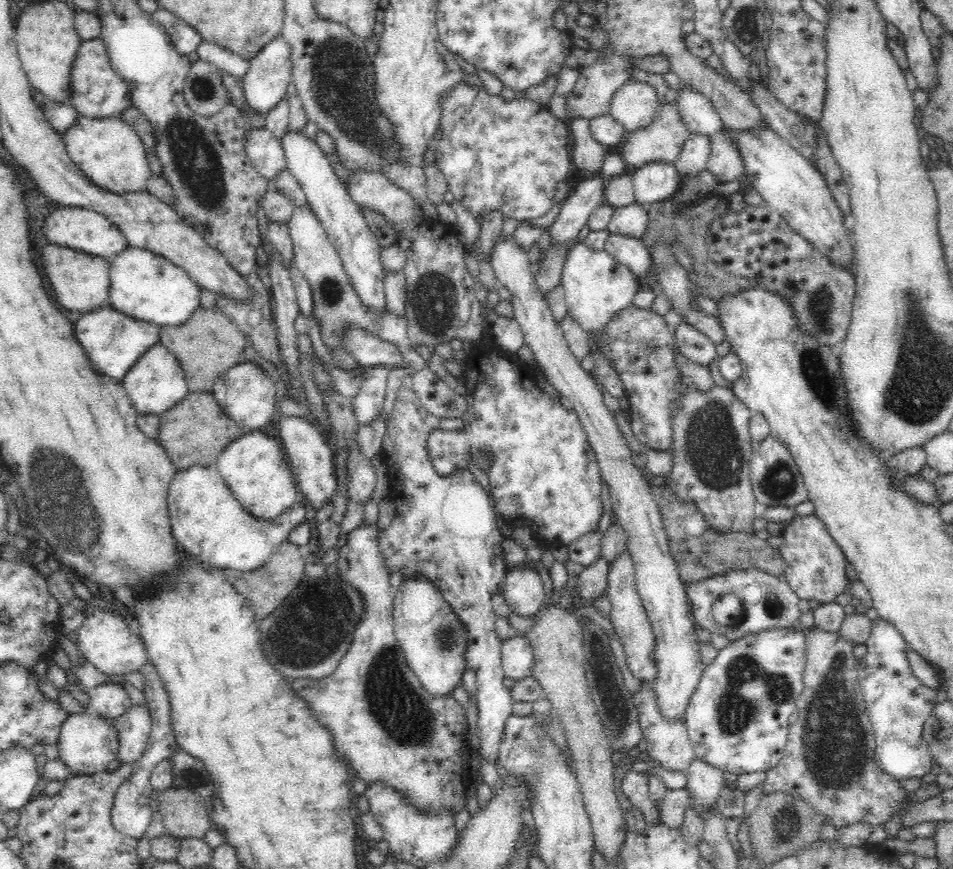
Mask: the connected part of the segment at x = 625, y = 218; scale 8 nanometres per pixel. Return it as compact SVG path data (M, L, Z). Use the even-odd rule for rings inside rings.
M632 202L632 204L614 209L607 230L614 234L624 234L640 239L648 225L649 214L645 205Z

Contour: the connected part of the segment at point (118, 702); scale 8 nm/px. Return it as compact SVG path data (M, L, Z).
M102 683L86 691L89 711L106 719L118 718L131 707L130 697L121 684Z

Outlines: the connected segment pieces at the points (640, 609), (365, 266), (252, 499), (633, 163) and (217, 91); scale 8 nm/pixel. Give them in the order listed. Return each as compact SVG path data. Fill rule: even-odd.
M629 552L620 554L610 562L606 588L607 596L612 604L609 618L625 650L627 667L636 679L653 683L657 676L656 658L653 657L654 635L652 635L648 617L636 591L635 567Z
M289 129L280 138L280 144L287 160L287 169L296 177L312 214L320 221L328 240L337 250L344 270L360 300L370 310L384 310L387 304L383 285L385 268L381 261L381 247L376 235L372 234L364 222L362 211L352 201L346 186L337 177L331 162L314 139L306 137L302 132Z
M258 430L229 442L217 456L214 466L236 500L258 518L272 520L296 503L297 482L288 462L284 460L281 443Z
M664 103L661 104L658 112L656 112L652 124L626 135L624 146L620 148L620 156L622 156L622 160L629 170L651 162L664 161L674 163L686 139L690 136L680 117L677 103Z
M198 60L192 64L183 83L184 101L193 115L200 118L216 115L228 105L223 73L212 64Z

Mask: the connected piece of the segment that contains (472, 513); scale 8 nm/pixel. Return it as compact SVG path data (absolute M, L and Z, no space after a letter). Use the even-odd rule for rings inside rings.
M407 385L397 392L381 444L390 498L396 502L396 516L380 534L380 555L390 573L402 572L402 577L406 579L422 576L437 586L445 602L468 631L464 663L468 670L476 674L481 740L479 754L494 763L499 758L504 724L512 714L514 702L511 691L503 685L506 678L501 657L504 640L495 633L498 614L492 606L495 594L503 590L502 580L508 568L501 546L506 530L498 528L490 496L474 480L470 469L440 476L434 472L426 450L428 434L433 430L457 430L464 426L461 418L430 414Z

